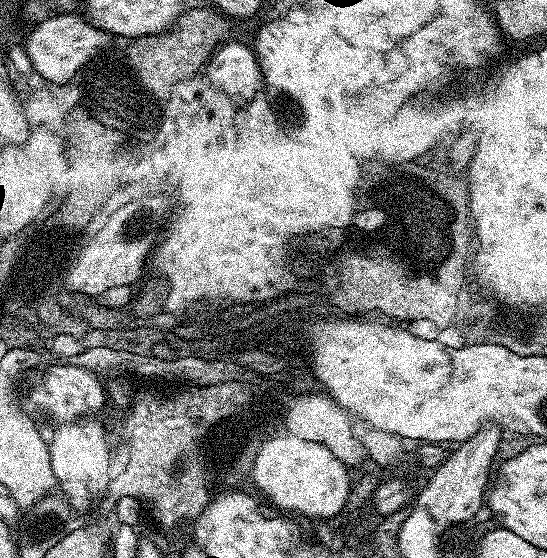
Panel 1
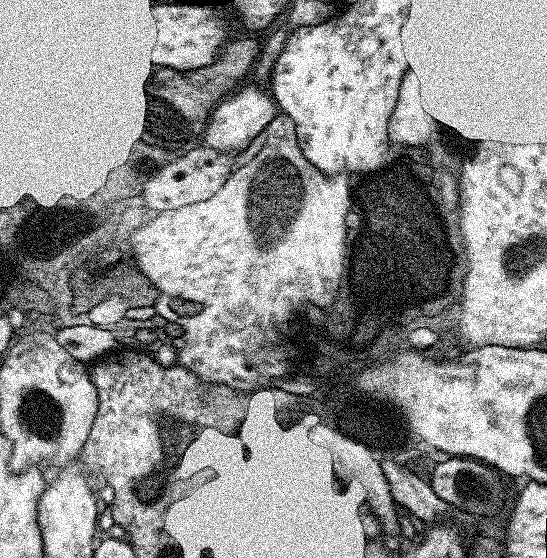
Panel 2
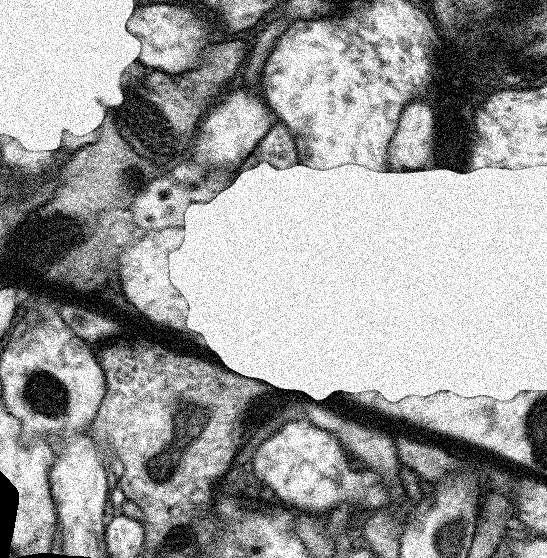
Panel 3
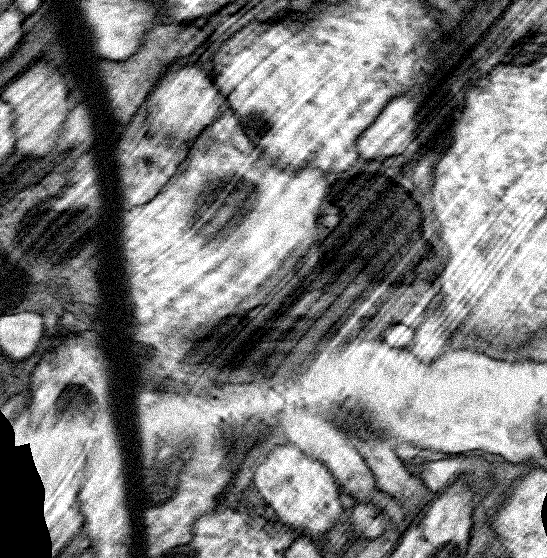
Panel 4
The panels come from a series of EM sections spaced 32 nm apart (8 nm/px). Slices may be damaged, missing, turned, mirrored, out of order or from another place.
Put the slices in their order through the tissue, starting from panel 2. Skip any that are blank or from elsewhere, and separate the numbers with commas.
2, 3, 4, 1

